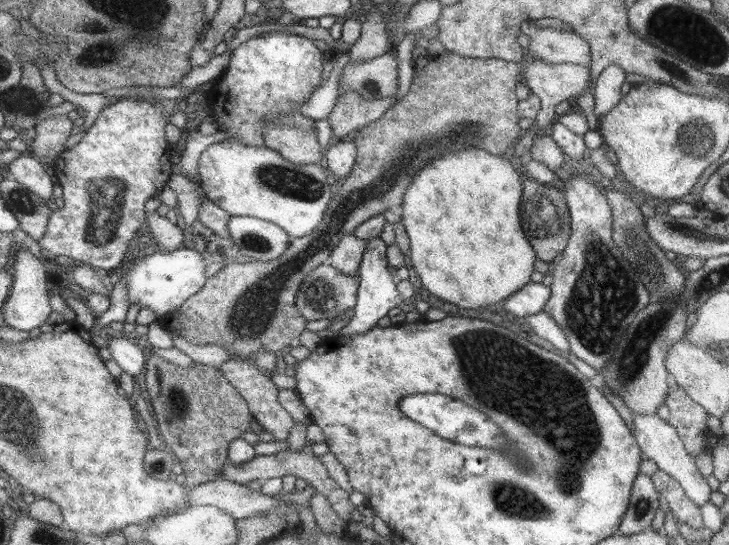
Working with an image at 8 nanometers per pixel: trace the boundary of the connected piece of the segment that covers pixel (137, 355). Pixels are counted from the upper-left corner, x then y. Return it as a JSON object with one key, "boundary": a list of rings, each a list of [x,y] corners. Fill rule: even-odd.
{"boundary":[[[122,337],[107,340],[111,360],[117,363],[120,373],[127,373],[138,381],[144,370],[144,360],[137,345]]]}

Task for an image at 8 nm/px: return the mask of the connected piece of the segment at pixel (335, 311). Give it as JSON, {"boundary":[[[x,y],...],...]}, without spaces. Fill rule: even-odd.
{"boundary":[[[328,262],[317,265],[306,274],[306,278],[298,286],[298,294],[295,296],[294,305],[298,307],[303,318],[309,320],[336,320],[349,308],[357,304],[358,272],[354,275],[346,275],[332,267]]]}

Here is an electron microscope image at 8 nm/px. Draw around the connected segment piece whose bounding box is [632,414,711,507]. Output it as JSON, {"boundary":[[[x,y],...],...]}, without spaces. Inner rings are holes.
{"boundary":[[[632,414],[633,415],[633,435],[638,442],[638,447],[643,452],[643,457],[655,463],[659,470],[663,470],[679,483],[687,498],[691,499],[695,505],[700,507],[710,500],[711,490],[706,483],[706,478],[699,474],[698,467],[691,458],[689,452],[683,447],[682,440],[678,438],[677,432],[669,423],[665,422],[656,414]]]}

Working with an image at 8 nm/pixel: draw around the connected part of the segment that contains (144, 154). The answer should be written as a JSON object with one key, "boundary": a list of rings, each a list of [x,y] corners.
{"boundary":[[[124,98],[114,100],[99,111],[96,119],[81,136],[77,144],[64,150],[53,162],[52,176],[62,188],[63,206],[50,214],[44,238],[38,241],[55,256],[68,256],[77,264],[85,264],[99,273],[118,271],[117,264],[127,250],[127,242],[135,236],[135,230],[145,222],[145,202],[161,188],[171,174],[169,170],[169,146],[165,142],[165,124],[161,108],[149,104],[149,100]]]}

